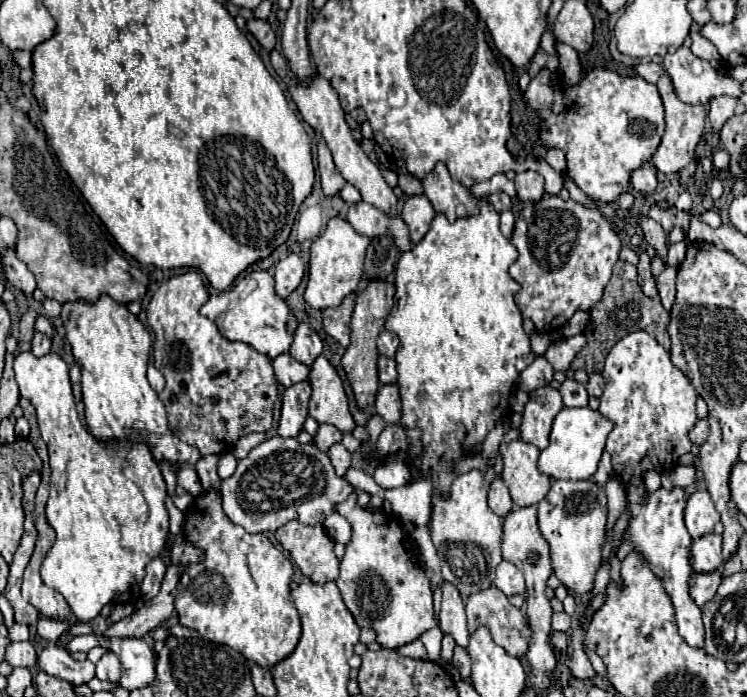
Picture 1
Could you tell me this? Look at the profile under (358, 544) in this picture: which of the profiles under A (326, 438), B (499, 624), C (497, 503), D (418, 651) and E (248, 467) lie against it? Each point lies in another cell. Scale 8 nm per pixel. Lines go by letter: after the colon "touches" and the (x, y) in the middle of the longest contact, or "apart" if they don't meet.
A: apart
B: apart
C: apart
D: touches (407, 644)
E: touches (343, 501)

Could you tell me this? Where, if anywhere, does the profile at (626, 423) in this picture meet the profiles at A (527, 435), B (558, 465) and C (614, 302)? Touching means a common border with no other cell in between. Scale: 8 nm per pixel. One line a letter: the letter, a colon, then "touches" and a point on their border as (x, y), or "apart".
A: apart
B: touches (610, 430)
C: touches (631, 333)

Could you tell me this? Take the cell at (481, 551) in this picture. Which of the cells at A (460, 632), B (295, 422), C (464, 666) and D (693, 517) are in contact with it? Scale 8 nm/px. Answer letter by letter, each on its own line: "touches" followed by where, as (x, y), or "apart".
A: touches (456, 589)
B: apart
C: apart
D: apart

